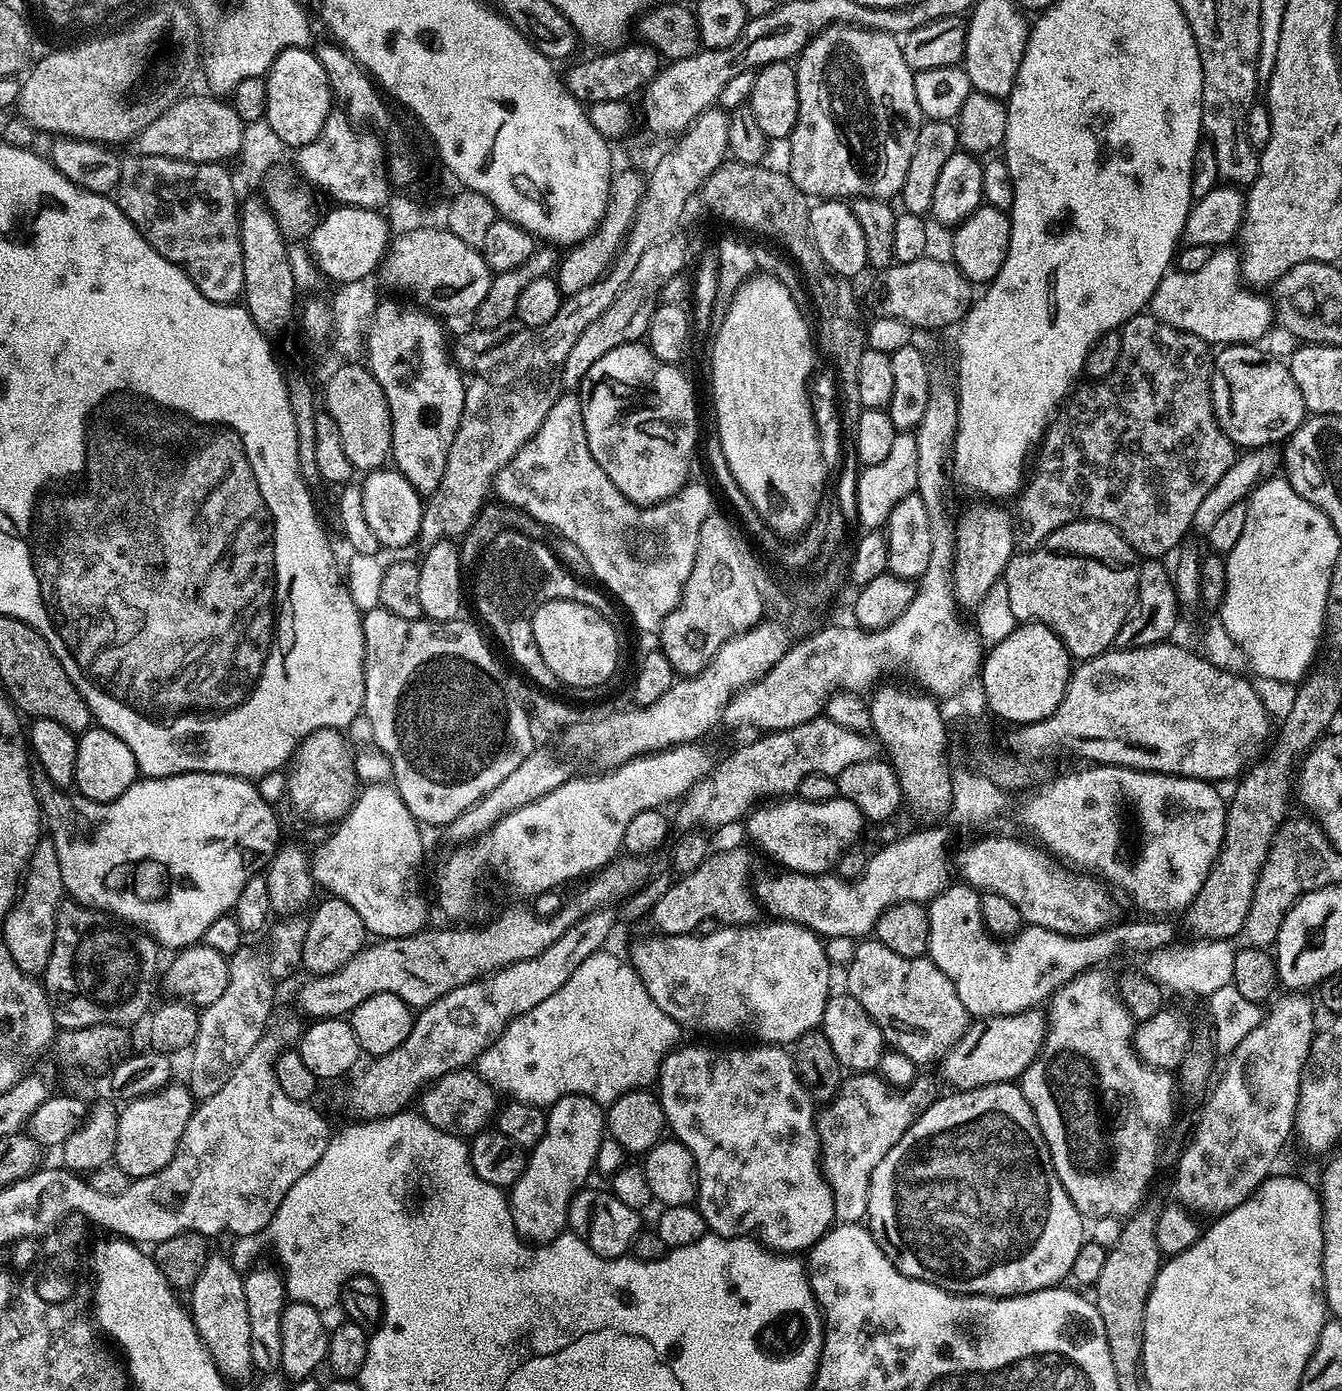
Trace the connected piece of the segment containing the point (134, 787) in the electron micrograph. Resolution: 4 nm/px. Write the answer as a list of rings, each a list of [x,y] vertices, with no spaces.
[[[33,763],[29,767],[28,777],[32,780],[32,789],[36,791],[36,798],[40,802],[41,813],[46,817],[47,831],[48,828],[52,831],[49,832],[50,839],[58,850],[58,866],[62,870],[65,893],[79,904],[85,904],[88,908],[96,908],[100,912],[107,912],[147,932],[157,945],[164,947],[165,944],[166,947],[172,948],[171,950],[188,948],[192,944],[201,943],[207,928],[210,927],[210,922],[214,922],[214,918],[229,915],[235,909],[238,894],[242,894],[242,886],[246,886],[246,882],[250,882],[252,876],[265,871],[282,840],[275,810],[264,801],[263,794],[252,785],[255,783],[243,776],[227,776],[217,772],[187,772],[181,776],[140,778],[135,784],[130,785],[121,796],[108,800],[105,804],[54,786],[54,782],[46,778],[40,764]]]

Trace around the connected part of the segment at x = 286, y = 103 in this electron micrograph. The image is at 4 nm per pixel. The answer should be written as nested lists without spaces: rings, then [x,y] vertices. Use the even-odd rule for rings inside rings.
[[[308,48],[282,50],[282,54],[278,54],[276,61],[268,67],[266,79],[266,119],[274,133],[278,134],[281,142],[292,150],[314,142],[329,112],[334,108],[328,75],[326,70],[322,70],[322,62],[318,62],[315,51]]]

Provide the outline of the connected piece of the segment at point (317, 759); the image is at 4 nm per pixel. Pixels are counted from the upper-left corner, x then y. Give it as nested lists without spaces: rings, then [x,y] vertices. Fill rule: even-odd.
[[[327,726],[324,729],[313,729],[313,732],[306,736],[303,743],[297,749],[294,756],[294,772],[288,782],[288,794],[293,804],[302,808],[308,817],[318,824],[329,824],[343,819],[347,811],[355,801],[358,790],[358,779],[354,773],[352,756],[342,737],[336,732],[337,729]]]

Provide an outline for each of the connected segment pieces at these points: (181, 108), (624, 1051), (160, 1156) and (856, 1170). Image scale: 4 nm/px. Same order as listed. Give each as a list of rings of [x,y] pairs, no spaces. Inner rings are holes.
[[[185,95],[172,104],[138,137],[139,151],[145,156],[165,156],[175,160],[189,160],[199,164],[228,162],[237,155],[242,146],[245,124],[234,114],[231,103],[215,95]]]
[[[608,951],[590,954],[590,958],[566,978],[562,990],[554,990],[546,1002],[538,1002],[534,1010],[511,1020],[504,1027],[504,1033],[477,1057],[474,1071],[489,1086],[501,1093],[504,1091],[505,1097],[527,1104],[551,1106],[564,1096],[589,1096],[597,1104],[607,1106],[622,1094],[644,1090],[657,1083],[664,1057],[681,1039],[681,1025],[650,998],[650,990],[646,990],[631,963]]]
[[[173,1082],[161,1088],[159,1092],[151,1092],[149,1096],[139,1096],[137,1100],[127,1101],[119,1109],[120,1121],[118,1122],[118,1142],[114,1163],[120,1167],[130,1178],[149,1176],[160,1172],[174,1158],[178,1142],[186,1130],[186,1122],[190,1122],[194,1097],[183,1083]]]
[[[852,1074],[843,1081],[839,1095],[818,1116],[822,1167],[834,1194],[839,1223],[859,1224],[867,1217],[868,1191],[878,1162],[898,1146],[902,1134],[910,1130],[929,1103],[924,1078],[903,1092],[893,1090],[876,1074]]]

